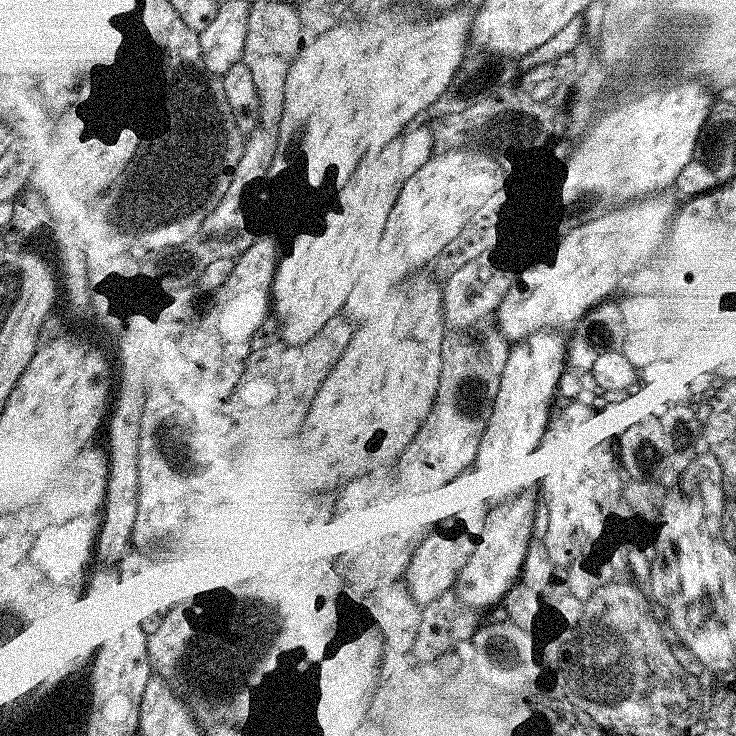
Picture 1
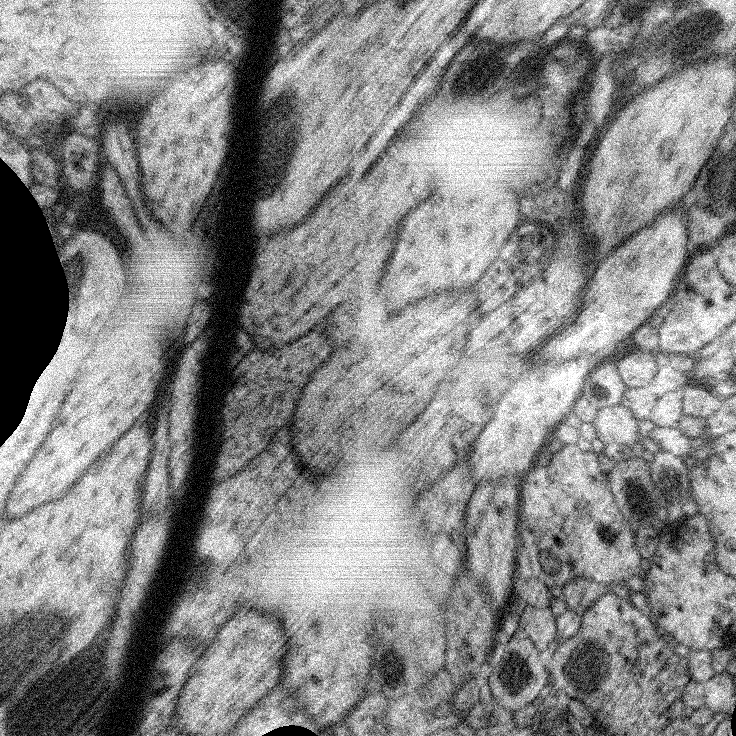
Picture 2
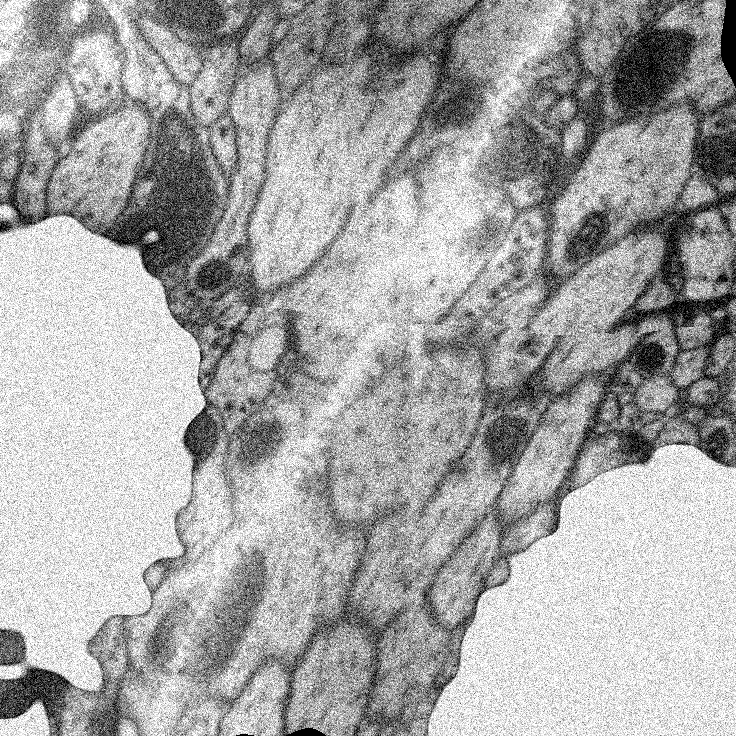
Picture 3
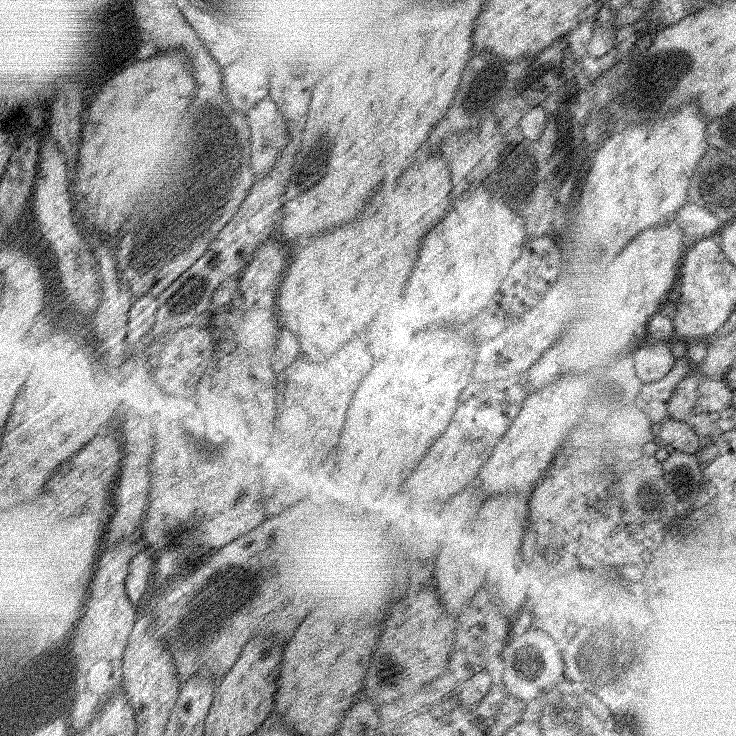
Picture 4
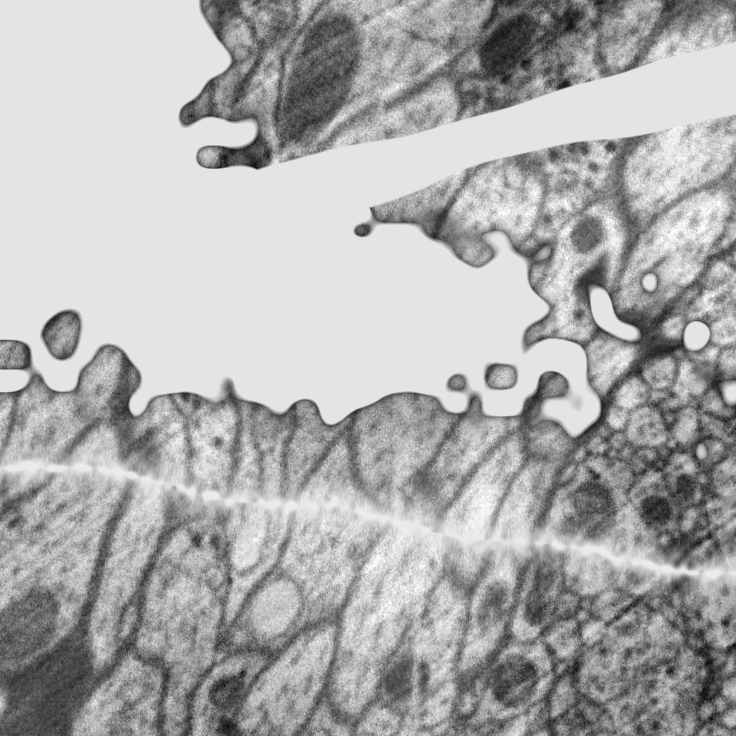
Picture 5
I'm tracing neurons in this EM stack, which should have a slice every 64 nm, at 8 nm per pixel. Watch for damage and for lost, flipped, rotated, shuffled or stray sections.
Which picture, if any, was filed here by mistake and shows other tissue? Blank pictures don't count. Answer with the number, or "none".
none

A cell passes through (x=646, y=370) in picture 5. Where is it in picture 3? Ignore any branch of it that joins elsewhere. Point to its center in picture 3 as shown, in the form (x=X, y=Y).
(x=697, y=333)

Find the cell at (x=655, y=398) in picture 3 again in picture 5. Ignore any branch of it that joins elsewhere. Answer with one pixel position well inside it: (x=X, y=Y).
(x=648, y=428)

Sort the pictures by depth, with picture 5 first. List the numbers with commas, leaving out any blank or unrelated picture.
5, 2, 4, 1, 3

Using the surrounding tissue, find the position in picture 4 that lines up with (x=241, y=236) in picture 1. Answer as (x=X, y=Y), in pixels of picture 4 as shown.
(x=245, y=253)

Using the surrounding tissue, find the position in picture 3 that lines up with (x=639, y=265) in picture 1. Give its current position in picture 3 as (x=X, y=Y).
(x=653, y=281)

